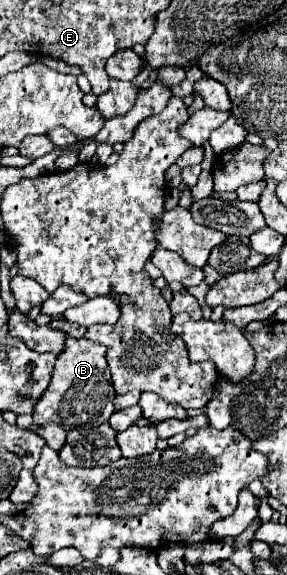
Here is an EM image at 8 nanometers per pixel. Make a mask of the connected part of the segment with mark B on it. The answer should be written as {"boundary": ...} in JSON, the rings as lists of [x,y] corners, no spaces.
{"boundary":[[[68,337],[64,351],[58,355],[52,381],[40,401],[34,405],[34,423],[46,425],[50,421],[62,425],[66,431],[70,429],[86,429],[86,427],[98,427],[102,423],[108,423],[110,415],[114,413],[112,399],[116,397],[112,389],[110,369],[106,365],[106,347],[100,343],[94,343],[86,337],[72,339]]]}

